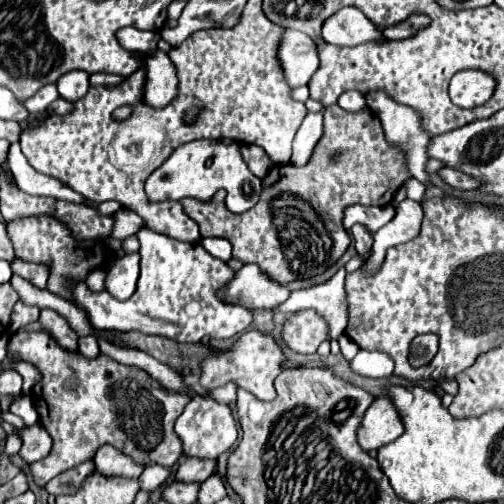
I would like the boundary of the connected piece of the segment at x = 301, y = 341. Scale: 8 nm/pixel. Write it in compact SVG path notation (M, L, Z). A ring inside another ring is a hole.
M301 310L293 314L283 328L283 342L301 354L317 352L319 344L329 338L325 320L315 310Z

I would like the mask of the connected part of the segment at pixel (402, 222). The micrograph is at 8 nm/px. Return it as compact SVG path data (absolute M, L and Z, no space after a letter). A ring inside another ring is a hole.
M405 198L399 206L397 206L397 214L395 218L383 226L381 230L375 232L375 242L373 242L373 254L371 258L361 266L361 270L365 272L377 272L381 262L383 262L383 252L393 246L393 244L401 244L407 242L411 238L415 238L419 234L419 226L423 220L423 208L419 202L413 202L409 198Z

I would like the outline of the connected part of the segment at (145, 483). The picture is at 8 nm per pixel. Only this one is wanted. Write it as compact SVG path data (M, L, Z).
M157 464L149 466L139 476L139 486L141 486L141 490L153 492L167 480L167 476L169 476L169 468L163 468L163 466L157 466Z

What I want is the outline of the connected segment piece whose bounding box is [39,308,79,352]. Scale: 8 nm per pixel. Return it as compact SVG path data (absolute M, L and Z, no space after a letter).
M41 310L41 316L39 316L39 324L43 326L45 332L51 334L51 338L61 344L61 348L69 350L69 352L77 352L77 340L79 336L75 334L75 330L69 326L69 322L57 314L55 310Z

